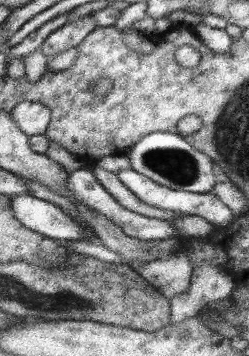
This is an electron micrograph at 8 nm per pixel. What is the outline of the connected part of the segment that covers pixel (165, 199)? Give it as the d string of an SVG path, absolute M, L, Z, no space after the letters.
M124 169L115 173L120 183L127 187L137 198L150 207L162 209L162 211L174 211L180 215L197 215L211 223L213 226L223 226L230 221L233 213L221 201L218 201L211 193L206 192L202 194L190 193L188 191L168 189L162 187L150 179L135 173L132 169Z

